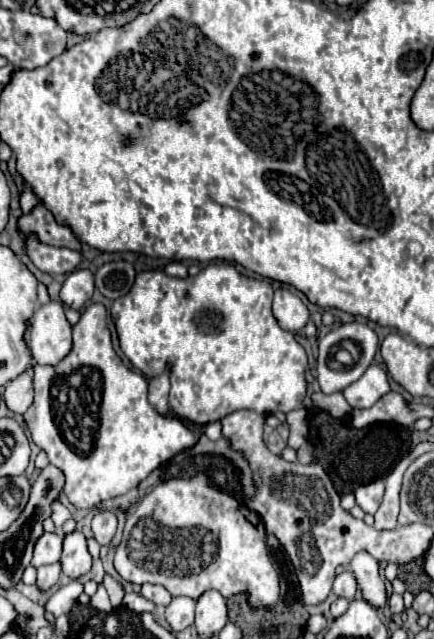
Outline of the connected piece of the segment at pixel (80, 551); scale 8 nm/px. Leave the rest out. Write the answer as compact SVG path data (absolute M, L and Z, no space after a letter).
M73 531L65 535L63 539L63 557L61 557L62 570L67 577L79 579L91 569L91 555L87 551L85 535L79 531Z

